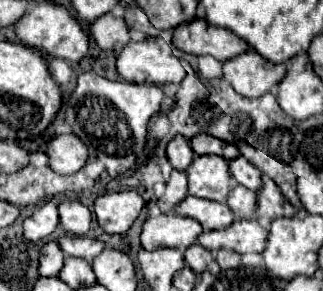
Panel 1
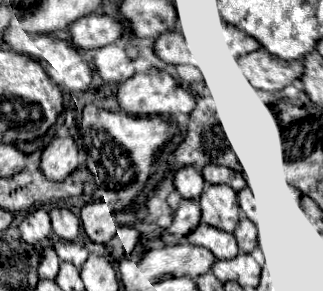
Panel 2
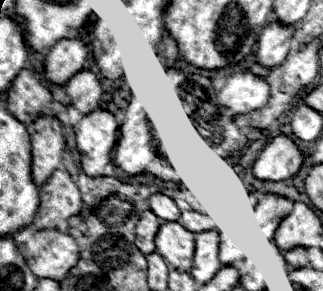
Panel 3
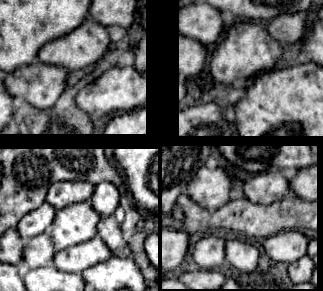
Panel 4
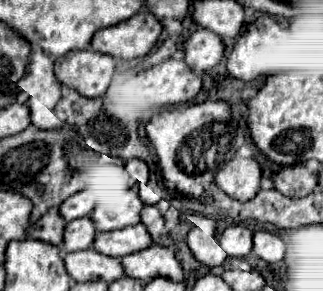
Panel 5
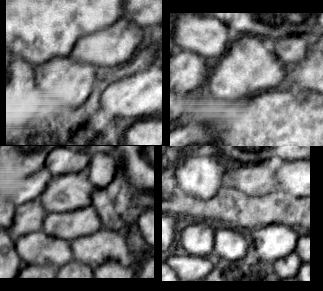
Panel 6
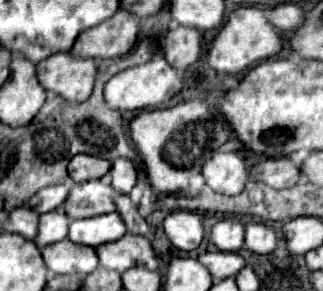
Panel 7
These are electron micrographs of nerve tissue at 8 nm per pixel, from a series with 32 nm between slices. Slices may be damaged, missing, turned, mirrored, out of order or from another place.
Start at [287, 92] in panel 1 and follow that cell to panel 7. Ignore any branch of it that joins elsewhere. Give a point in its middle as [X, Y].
[18, 102]

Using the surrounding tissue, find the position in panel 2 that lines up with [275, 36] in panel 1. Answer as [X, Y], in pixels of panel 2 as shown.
[279, 35]

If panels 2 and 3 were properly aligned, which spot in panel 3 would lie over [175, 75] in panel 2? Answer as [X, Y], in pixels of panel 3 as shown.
[72, 144]

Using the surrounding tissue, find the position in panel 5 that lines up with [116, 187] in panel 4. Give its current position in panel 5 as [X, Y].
[148, 162]

